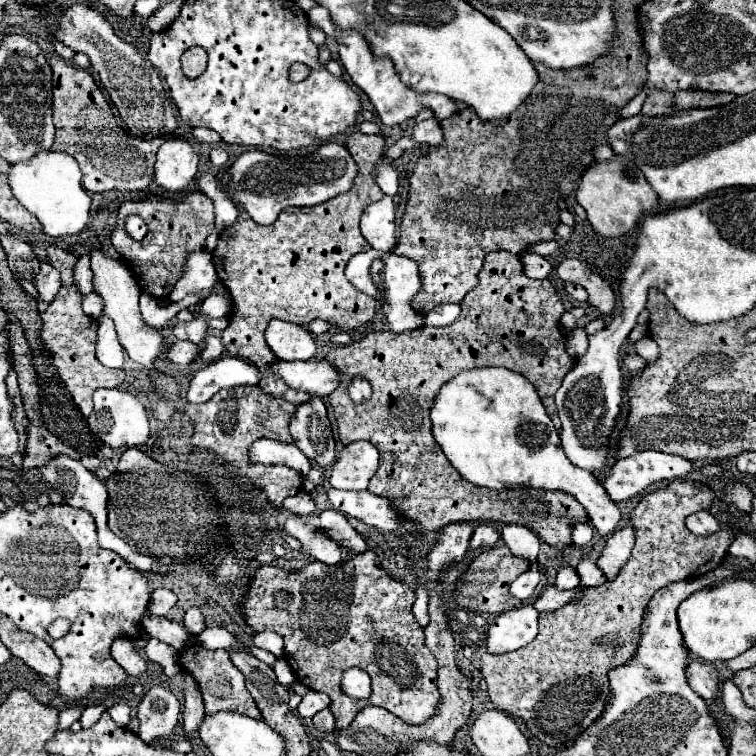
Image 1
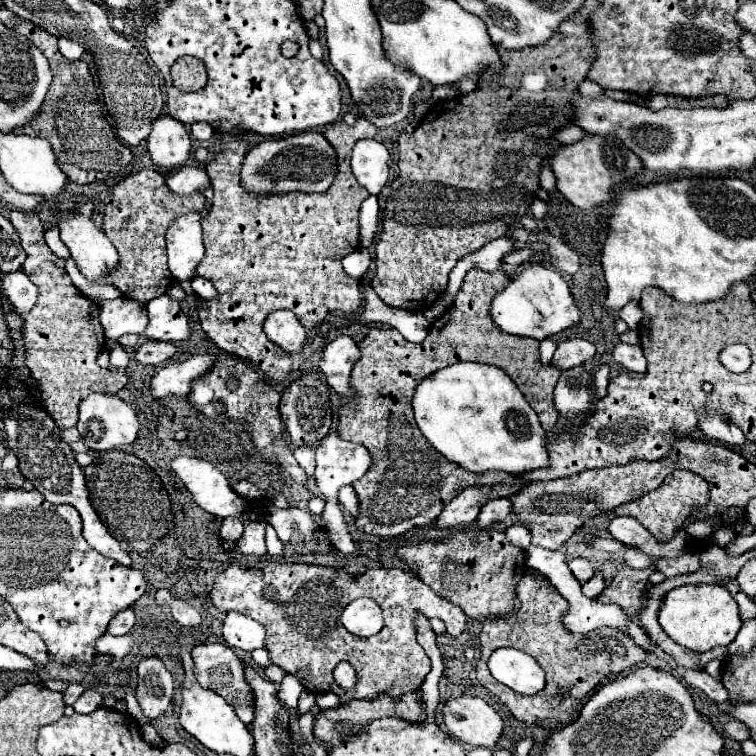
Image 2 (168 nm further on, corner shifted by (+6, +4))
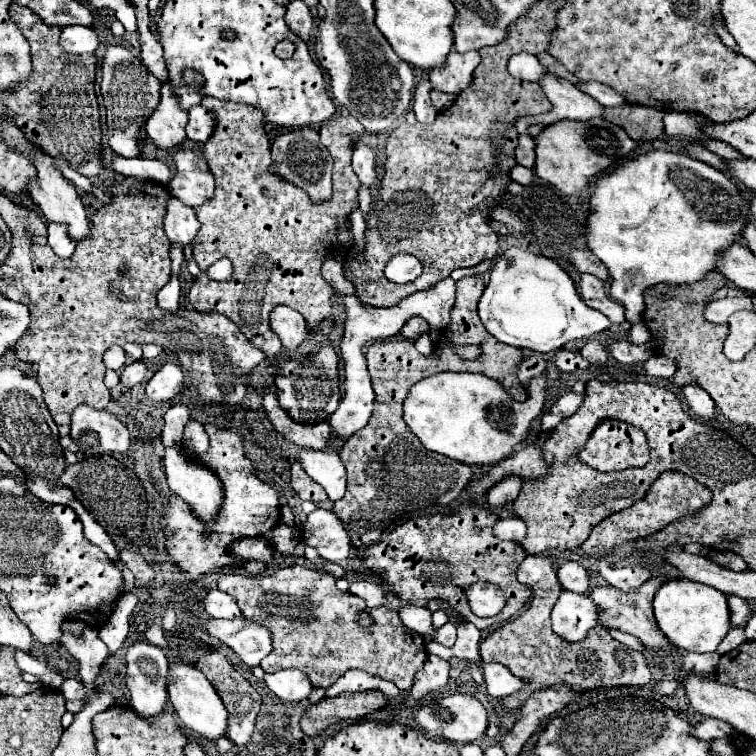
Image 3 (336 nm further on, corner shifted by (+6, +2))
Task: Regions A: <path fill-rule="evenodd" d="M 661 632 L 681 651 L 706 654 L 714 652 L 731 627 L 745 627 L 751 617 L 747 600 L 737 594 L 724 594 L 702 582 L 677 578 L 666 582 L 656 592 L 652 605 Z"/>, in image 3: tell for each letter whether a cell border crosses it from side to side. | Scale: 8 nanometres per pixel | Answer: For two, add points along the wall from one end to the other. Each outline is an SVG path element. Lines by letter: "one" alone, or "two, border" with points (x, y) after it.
A: two, border (727, 595), (726, 599), (732, 626)

